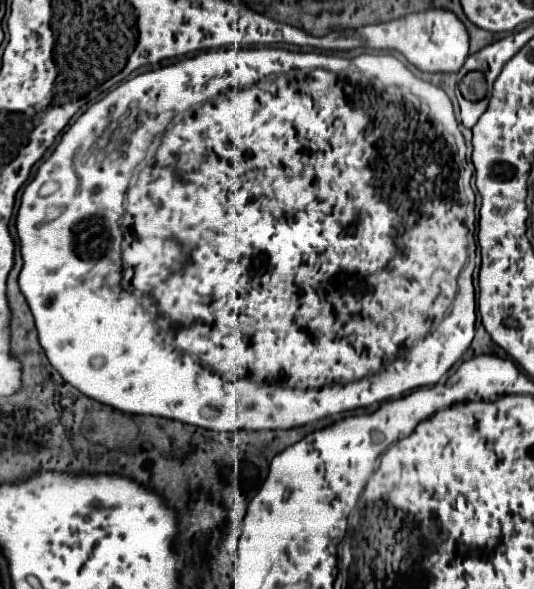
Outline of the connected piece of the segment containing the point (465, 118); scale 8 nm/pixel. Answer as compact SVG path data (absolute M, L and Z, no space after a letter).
M459 101L459 107L461 107L461 123L465 127L473 127L477 123L477 119L483 115L483 111L487 109L487 101Z

